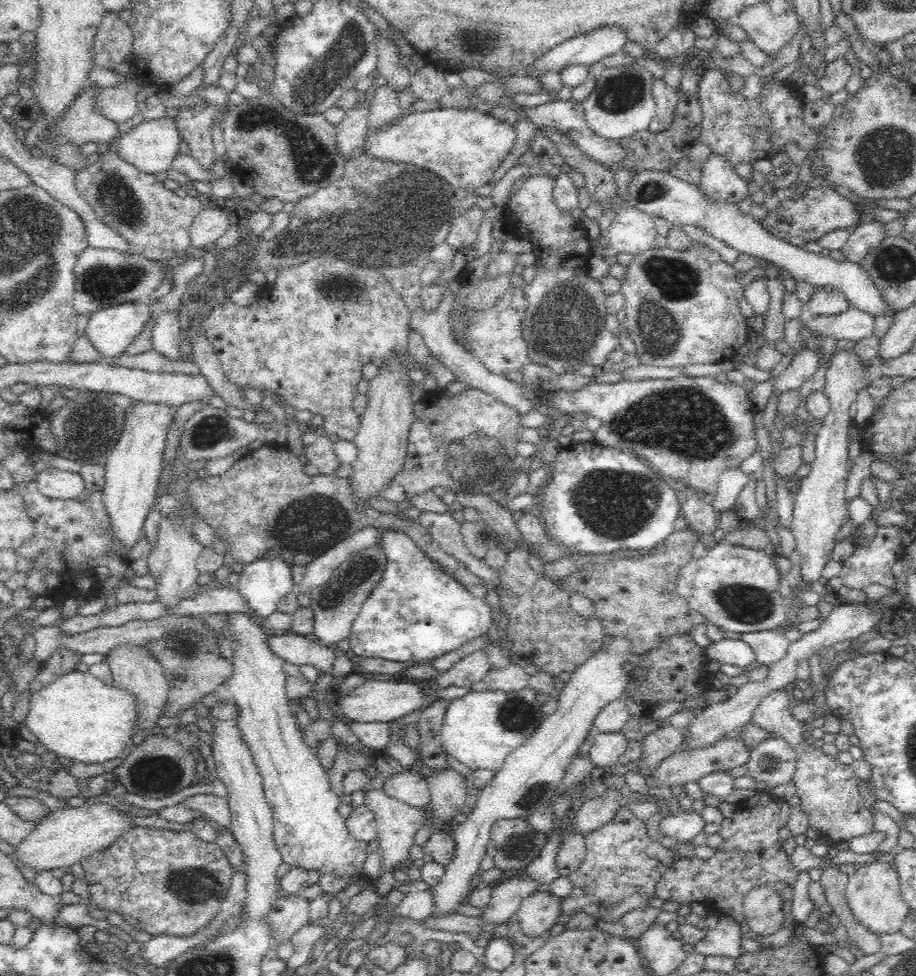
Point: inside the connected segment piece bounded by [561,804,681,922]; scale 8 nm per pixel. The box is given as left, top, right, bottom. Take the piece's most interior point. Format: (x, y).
(622, 865)

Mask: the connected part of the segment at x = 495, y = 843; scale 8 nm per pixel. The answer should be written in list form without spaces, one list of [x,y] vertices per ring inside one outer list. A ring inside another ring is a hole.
[[[523,818],[503,819],[492,826],[486,853],[492,857],[494,867],[500,868],[508,876],[511,873],[522,872],[534,858],[538,858],[538,854],[546,842],[546,838],[542,838],[535,832]]]

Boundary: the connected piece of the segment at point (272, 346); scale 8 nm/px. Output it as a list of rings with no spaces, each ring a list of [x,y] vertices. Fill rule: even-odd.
[[[320,256],[308,260],[305,264],[289,267],[277,272],[278,277],[273,287],[268,284],[263,284],[263,294],[256,298],[256,302],[252,302],[246,308],[240,308],[228,300],[215,305],[209,310],[201,321],[198,321],[198,326],[202,327],[202,332],[208,343],[212,346],[215,355],[219,358],[222,370],[226,378],[238,388],[244,389],[246,386],[255,388],[261,391],[269,390],[270,394],[279,395],[284,398],[284,402],[288,404],[290,411],[308,410],[312,414],[318,414],[324,419],[324,423],[320,431],[326,434],[333,441],[335,440],[348,440],[351,441],[352,437],[359,429],[359,416],[353,412],[353,402],[358,394],[358,384],[362,380],[362,366],[366,366],[368,362],[376,362],[376,360],[394,360],[400,354],[408,352],[408,343],[410,342],[409,332],[411,329],[410,323],[410,309],[406,307],[404,299],[391,287],[391,284],[382,277],[380,272],[374,272],[370,268],[360,268],[348,262],[342,262],[332,256]]]

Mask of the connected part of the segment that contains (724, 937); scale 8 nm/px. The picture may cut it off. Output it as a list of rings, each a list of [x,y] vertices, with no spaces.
[[[719,915],[716,928],[708,931],[698,944],[693,945],[693,952],[736,960],[745,952],[740,941],[742,936],[739,924],[732,917]]]

